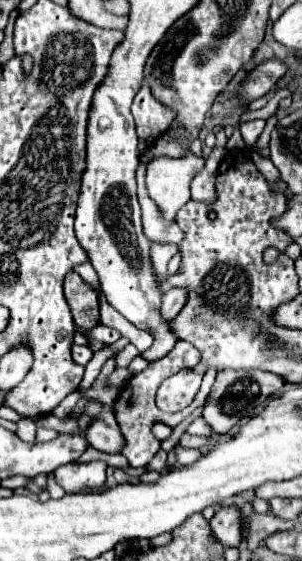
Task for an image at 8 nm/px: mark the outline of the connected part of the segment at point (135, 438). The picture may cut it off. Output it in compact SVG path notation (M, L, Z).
M178 341L168 355L164 355L164 357L158 359L158 361L152 361L144 371L132 375L132 379L122 388L114 403L114 415L116 421L118 421L118 425L120 425L120 431L122 431L122 435L124 435L124 441L126 441L126 445L122 447L120 453L130 461L132 467L144 467L144 465L148 465L148 461L158 453L160 441L158 441L158 439L154 437L154 433L152 433L152 425L154 425L154 423L164 423L164 425L168 425L168 427L174 429L174 427L176 427L184 417L188 417L196 407L204 405L204 401L206 401L206 397L208 397L208 393L210 393L210 387L212 387L212 383L214 383L214 379L216 379L216 373L218 373L214 367L208 367L208 369L206 369L206 375L204 375L204 381L202 381L202 391L200 391L200 393L196 395L196 399L194 399L186 409L182 409L180 413L164 415L164 413L156 407L156 403L154 403L156 389L160 387L162 379L166 379L166 377L170 377L170 375L186 369L186 367L196 367L198 363L200 363L200 351L198 351L192 343L188 343L188 341Z

